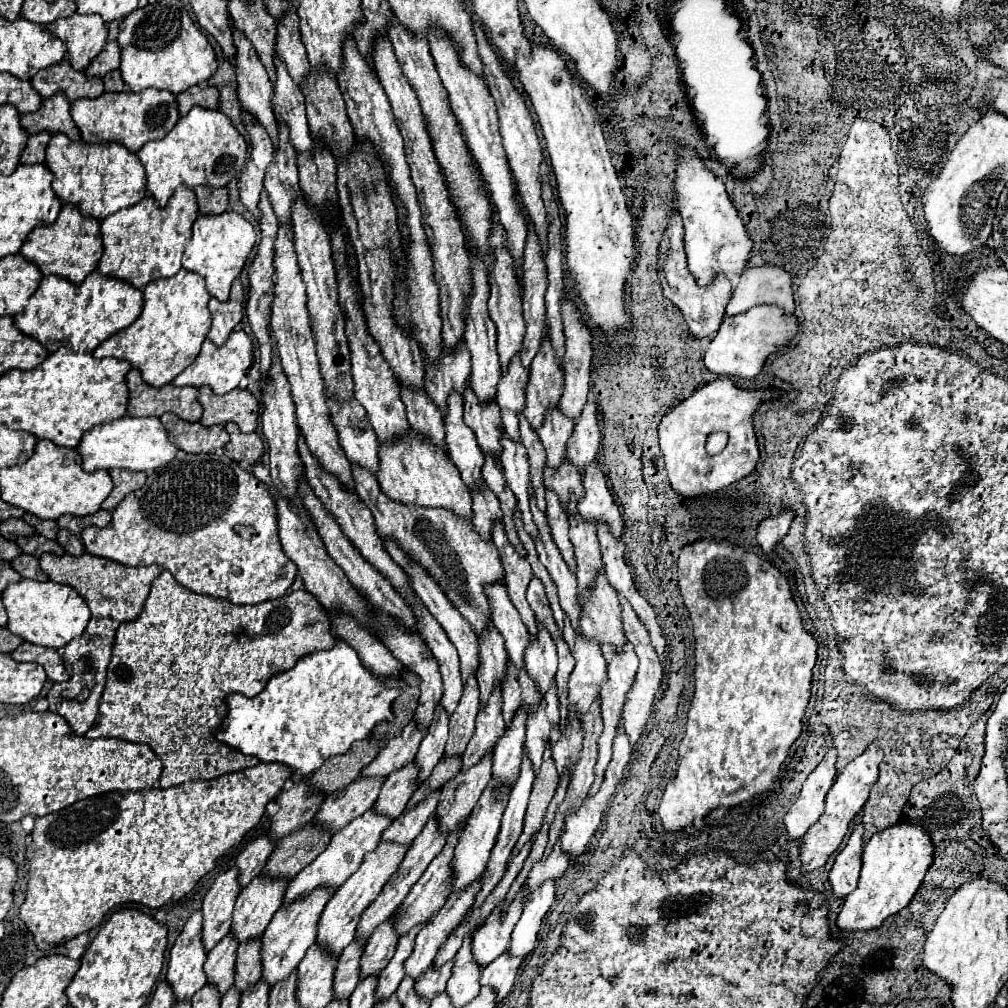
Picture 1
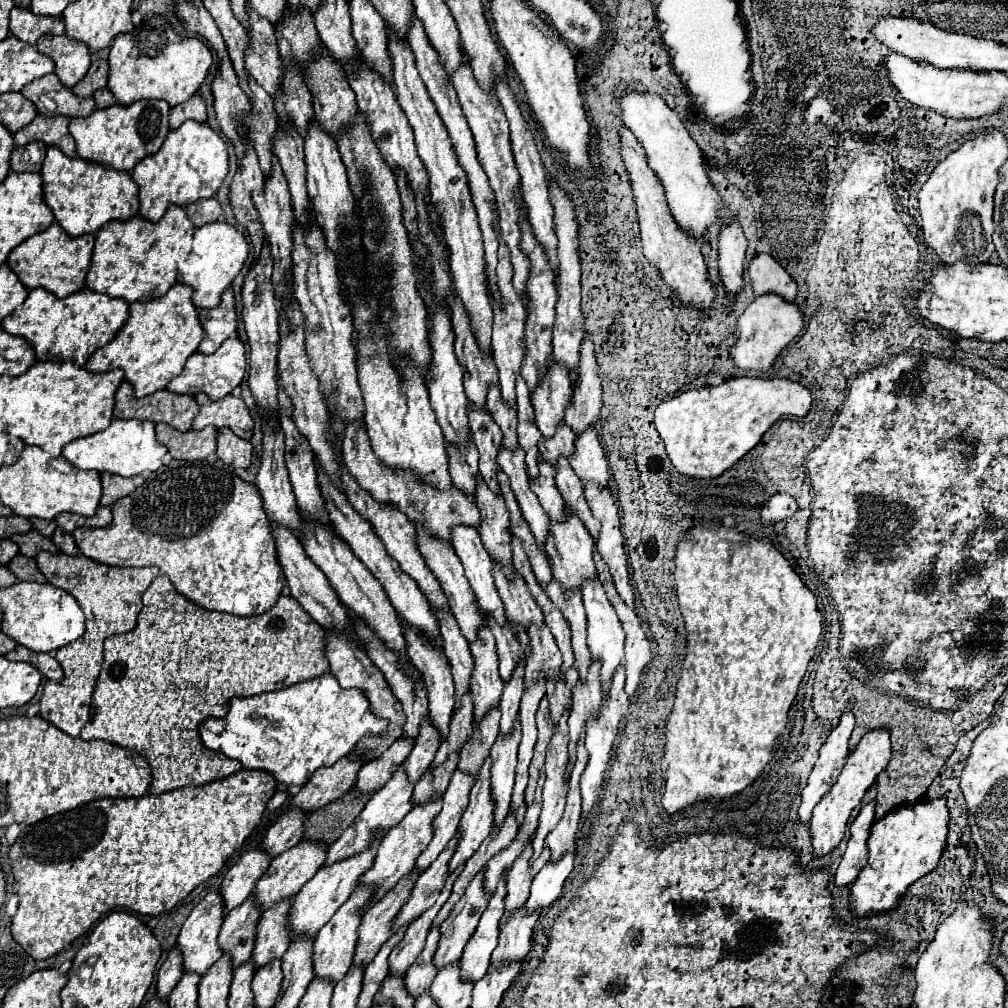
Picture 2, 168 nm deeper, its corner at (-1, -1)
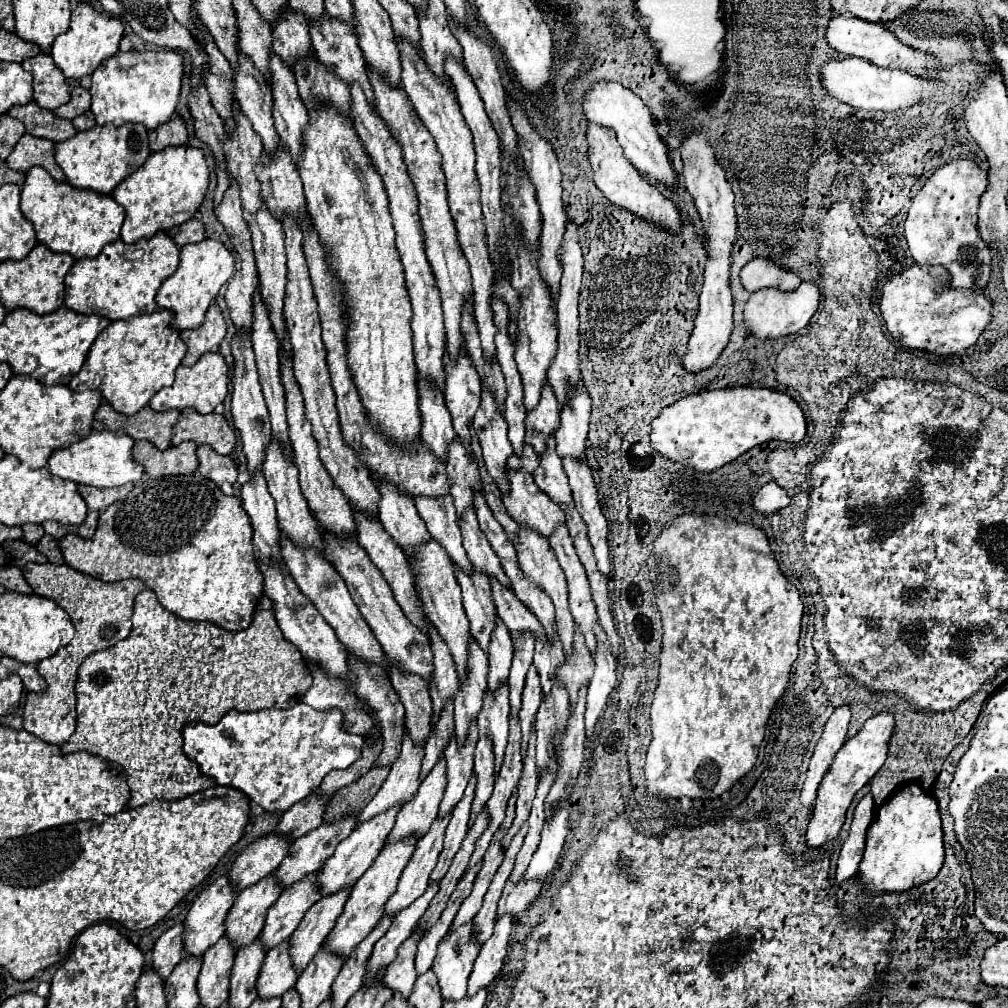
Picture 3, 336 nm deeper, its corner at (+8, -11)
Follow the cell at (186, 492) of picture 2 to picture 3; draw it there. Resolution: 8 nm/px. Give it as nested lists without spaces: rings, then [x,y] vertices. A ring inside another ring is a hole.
[[[191,473],[175,477],[145,479],[135,489],[99,517],[99,527],[91,539],[65,535],[61,541],[65,563],[81,573],[103,581],[141,579],[155,591],[159,603],[181,619],[213,621],[229,631],[243,631],[251,625],[253,613],[263,597],[263,575],[259,573],[253,531],[249,515],[245,513],[239,497],[225,495],[217,483]]]

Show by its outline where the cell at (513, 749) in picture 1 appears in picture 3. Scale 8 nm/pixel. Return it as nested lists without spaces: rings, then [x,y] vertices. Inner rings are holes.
[[[497,621],[493,641],[489,643],[489,687],[493,687],[493,693],[509,681],[511,659],[513,659],[513,643],[509,637],[509,629],[505,629],[503,621]]]

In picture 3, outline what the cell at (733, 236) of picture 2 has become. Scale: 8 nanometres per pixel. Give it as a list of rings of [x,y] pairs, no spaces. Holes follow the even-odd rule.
[[[701,131],[689,135],[683,141],[681,159],[683,159],[685,187],[695,199],[695,207],[701,215],[705,237],[707,237],[707,265],[705,265],[703,289],[699,297],[699,313],[687,345],[687,355],[683,357],[683,367],[687,371],[697,373],[711,367],[717,361],[721,351],[727,347],[729,335],[733,331],[733,295],[729,285],[729,271],[731,271],[731,257],[733,257],[733,247],[737,239],[737,217],[733,209],[735,195],[731,191],[731,185],[727,183],[725,171],[715,159],[713,147],[707,143]]]

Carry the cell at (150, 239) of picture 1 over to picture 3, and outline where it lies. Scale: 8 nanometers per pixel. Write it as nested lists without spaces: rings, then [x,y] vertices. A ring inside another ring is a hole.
[[[165,231],[131,245],[113,241],[105,245],[97,257],[83,257],[75,261],[71,273],[65,277],[65,307],[77,313],[95,313],[111,321],[153,313],[157,309],[157,289],[175,273],[177,267],[179,247]]]

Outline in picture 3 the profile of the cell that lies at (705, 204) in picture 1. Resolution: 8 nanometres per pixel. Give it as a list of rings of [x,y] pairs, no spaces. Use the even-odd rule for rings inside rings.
[[[595,83],[591,91],[587,91],[585,101],[583,101],[585,115],[591,123],[597,123],[601,127],[609,127],[617,133],[617,141],[623,147],[623,153],[627,161],[641,173],[653,179],[655,183],[661,183],[673,191],[677,191],[675,181],[677,173],[673,169],[667,143],[657,131],[657,121],[651,109],[629,89],[625,89],[619,83]]]

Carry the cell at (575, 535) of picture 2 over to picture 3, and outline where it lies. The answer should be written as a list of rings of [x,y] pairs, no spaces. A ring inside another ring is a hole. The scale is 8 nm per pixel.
[[[507,471],[507,477],[511,481],[511,495],[503,495],[503,503],[509,515],[521,527],[533,529],[549,541],[557,527],[565,525],[561,505],[557,505],[545,491],[537,489],[533,475],[525,471]]]

